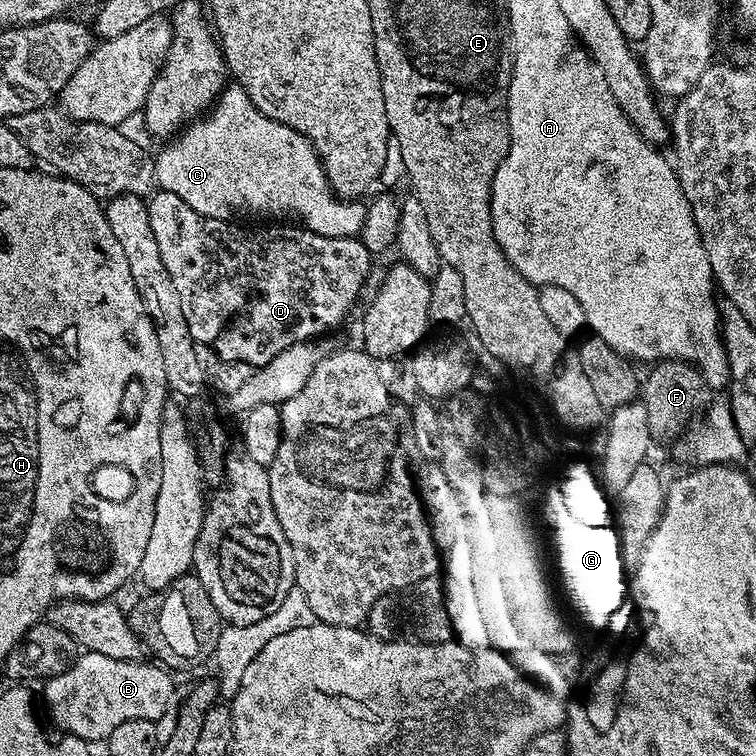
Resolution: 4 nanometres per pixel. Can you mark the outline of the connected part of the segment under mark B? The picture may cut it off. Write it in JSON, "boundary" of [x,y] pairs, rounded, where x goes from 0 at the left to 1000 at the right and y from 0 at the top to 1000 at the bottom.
{"boundary":[[[111,862],[102,866],[99,876],[86,889],[67,896],[57,906],[60,907],[58,926],[63,930],[70,950],[85,956],[83,967],[89,972],[102,974],[118,981],[142,980],[143,974],[151,971],[153,962],[161,960],[161,955],[172,955],[177,950],[216,954],[217,940],[221,939],[222,930],[228,926],[229,890],[210,877],[196,877],[183,873],[157,873],[146,870],[140,865]]]}

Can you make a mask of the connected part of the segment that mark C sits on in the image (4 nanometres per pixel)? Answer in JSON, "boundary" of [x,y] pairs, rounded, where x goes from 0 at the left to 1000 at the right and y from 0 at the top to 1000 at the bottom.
{"boundary":[[[315,114],[298,115],[274,151],[253,160],[231,184],[218,190],[222,192],[212,202],[208,200],[204,206],[208,245],[218,254],[235,257],[235,262],[241,262],[241,267],[246,267],[246,272],[251,272],[251,278],[262,278],[262,283],[267,283],[272,288],[307,291],[308,288],[323,288],[317,286],[360,284],[360,288],[369,288],[376,294],[396,294],[401,300],[409,302],[415,310],[475,313],[476,300],[481,296],[483,271],[480,269],[476,271],[476,267],[456,267],[451,261],[446,259],[437,245],[434,245],[434,237],[429,229],[429,218],[423,214],[423,205],[413,197],[411,188],[399,177],[394,177],[394,172],[389,172],[384,167],[378,167],[373,161],[347,151],[347,146],[341,146],[341,140],[336,140],[336,135],[328,128],[325,119],[320,119]]]}

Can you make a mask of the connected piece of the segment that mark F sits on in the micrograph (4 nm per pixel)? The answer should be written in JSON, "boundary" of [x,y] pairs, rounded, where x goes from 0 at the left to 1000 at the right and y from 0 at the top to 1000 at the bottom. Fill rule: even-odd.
{"boundary":[[[896,475],[874,476],[864,480],[858,487],[862,488],[858,489],[857,499],[853,496],[849,503],[849,532],[854,537],[854,563],[860,563],[864,583],[889,585],[935,541],[944,519],[938,513],[934,500],[919,481],[909,481],[907,478]]]}

